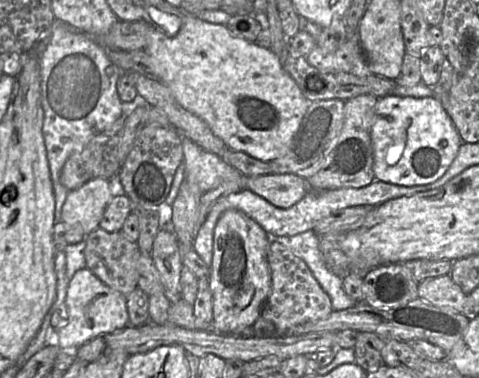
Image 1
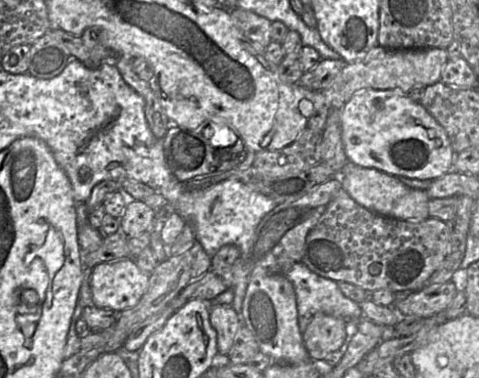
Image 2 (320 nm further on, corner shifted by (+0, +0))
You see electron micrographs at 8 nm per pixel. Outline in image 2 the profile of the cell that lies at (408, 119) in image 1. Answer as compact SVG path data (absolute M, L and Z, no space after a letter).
M399 88L364 89L355 93L341 108L340 121L348 162L396 177L418 180L436 180L452 170L456 153L447 132L419 101L411 99Z

